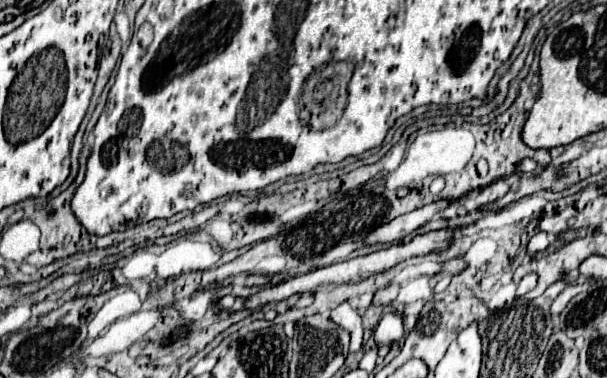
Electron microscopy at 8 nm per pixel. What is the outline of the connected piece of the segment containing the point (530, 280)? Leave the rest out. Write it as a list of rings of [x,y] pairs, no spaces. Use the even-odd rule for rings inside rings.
[[[529,273],[523,277],[517,289],[517,296],[522,297],[531,291],[536,286],[537,279],[538,275],[536,273]]]

